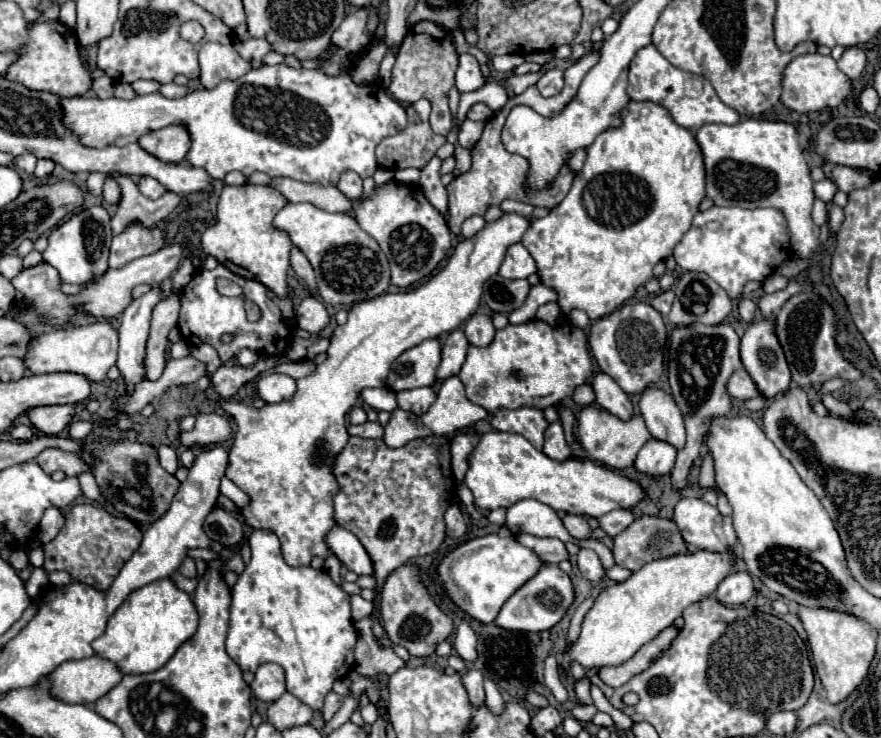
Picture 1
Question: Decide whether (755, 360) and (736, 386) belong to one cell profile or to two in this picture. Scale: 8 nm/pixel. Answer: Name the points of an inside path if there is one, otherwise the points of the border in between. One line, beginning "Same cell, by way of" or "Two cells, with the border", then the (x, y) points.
Two cells, with the border (743, 369), (746, 369), (746, 372), (750, 374), (766, 400)

